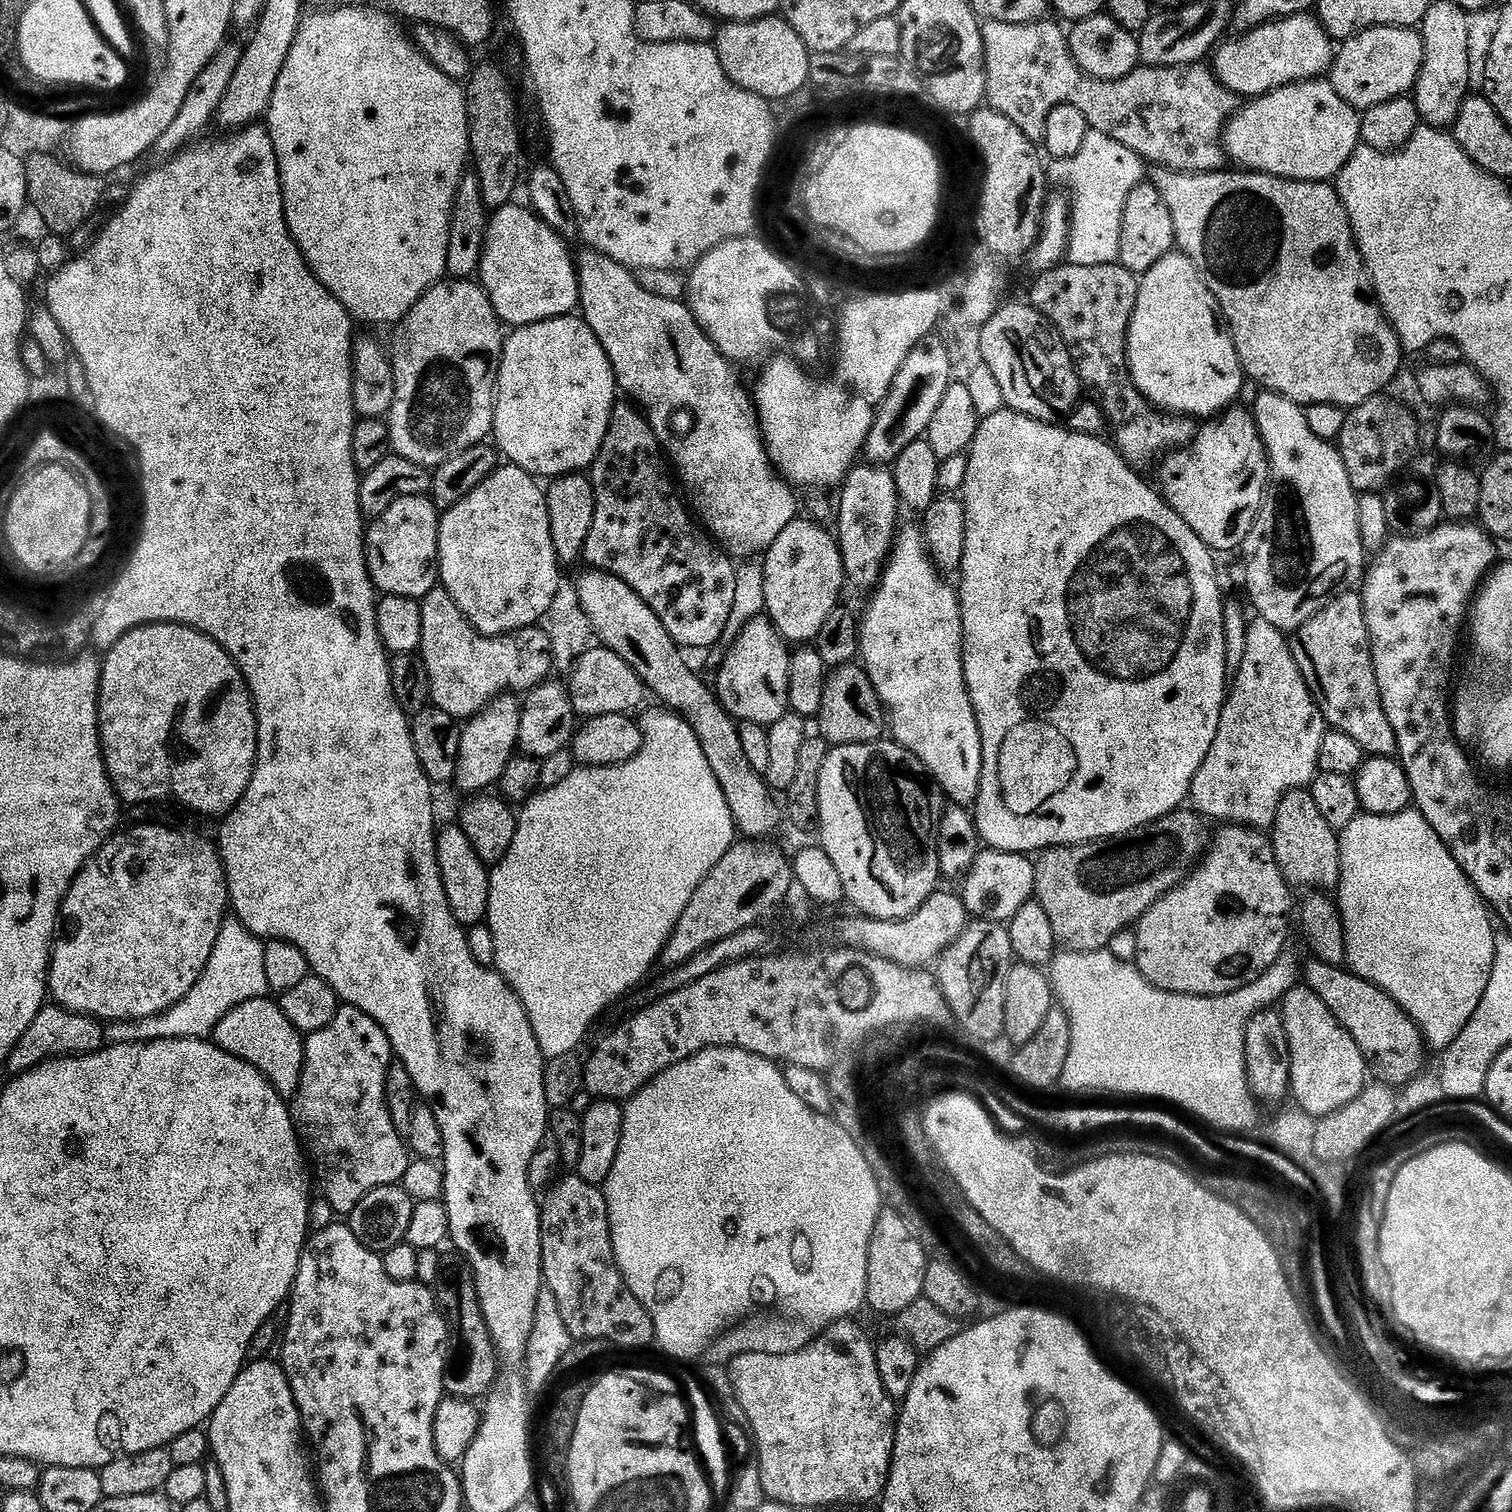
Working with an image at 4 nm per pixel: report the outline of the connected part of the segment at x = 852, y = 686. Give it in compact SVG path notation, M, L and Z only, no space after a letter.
M847 662L839 665L836 672L827 677L824 681L824 697L820 706L818 727L824 733L825 738L833 745L853 744L862 740L870 740L881 735L880 727L886 724L886 709L880 702L880 695L874 690L867 672L856 662Z

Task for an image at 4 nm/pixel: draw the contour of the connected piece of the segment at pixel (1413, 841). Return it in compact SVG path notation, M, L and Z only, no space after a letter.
M1408 806L1403 810L1390 812L1365 811L1357 814L1339 833L1340 838L1340 882L1338 885L1338 907L1340 917L1344 923L1344 956L1349 960L1351 971L1365 980L1379 985L1406 1009L1413 1022L1424 1034L1425 1041L1437 1050L1447 1047L1463 1027L1468 1016L1475 1010L1476 1004L1487 986L1488 976L1491 974L1491 964L1494 962L1495 938L1497 929L1492 929L1492 916L1489 905L1480 894L1479 888L1462 870L1462 866L1454 858L1454 854L1444 845L1440 835L1434 830L1424 813L1415 807Z

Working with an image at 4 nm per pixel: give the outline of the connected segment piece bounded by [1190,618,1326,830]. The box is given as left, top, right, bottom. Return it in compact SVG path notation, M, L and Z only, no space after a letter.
M1256 618L1248 625L1248 633L1246 634L1246 646L1242 654L1242 662L1234 669L1234 675L1230 680L1230 687L1224 698L1224 708L1220 711L1220 721L1218 722L1218 730L1214 742L1210 746L1200 768L1194 774L1192 786L1190 789L1190 800L1197 804L1195 807L1201 813L1207 814L1209 817L1217 816L1218 819L1224 820L1220 822L1239 822L1253 826L1258 830L1271 829L1275 822L1276 808L1280 802L1281 796L1289 789L1295 787L1303 787L1311 785L1313 776L1318 771L1320 762L1320 742L1326 731L1326 721L1320 711L1320 705L1316 703L1316 699L1312 697L1311 690L1308 689L1306 678L1302 678L1302 670L1298 670L1298 662L1292 653L1292 645L1289 637L1283 636L1281 629L1277 625L1271 624L1269 620Z

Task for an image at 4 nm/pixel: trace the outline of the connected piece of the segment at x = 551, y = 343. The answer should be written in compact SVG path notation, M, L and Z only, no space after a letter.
M557 314L547 318L537 318L529 324L521 324L515 330L507 333L504 347L500 354L496 374L496 409L492 419L492 432L496 440L494 444L501 453L508 455L507 459L511 463L521 466L531 466L533 469L545 468L551 474L561 473L563 470L584 470L596 460L600 453L602 442L608 433L608 424L612 421L612 409L618 403L618 381L616 371L612 368L610 358L602 346L602 342L594 334L594 330L588 323L576 314Z

